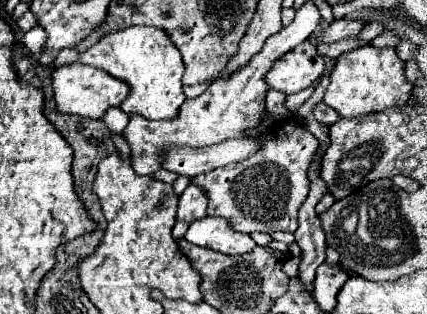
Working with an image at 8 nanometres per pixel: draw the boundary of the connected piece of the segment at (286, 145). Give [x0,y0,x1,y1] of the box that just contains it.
[192,119,318,233]

